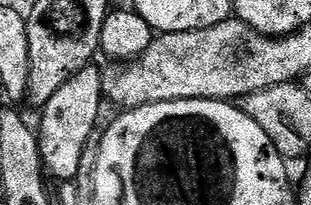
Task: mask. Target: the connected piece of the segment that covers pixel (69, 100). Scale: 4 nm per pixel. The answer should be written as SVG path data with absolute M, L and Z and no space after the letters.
M89 66L83 68L83 70L80 71L77 76L71 76L62 86L62 90L58 90L58 94L54 94L54 96L42 106L41 112L44 113L42 113L40 116L40 128L38 127L38 149L40 152L40 163L45 173L47 173L51 179L53 176L53 178L56 180L68 180L68 182L75 181L76 175L78 174L78 166L82 162L82 150L86 146L86 142L90 139L93 139L94 133L92 133L92 131L94 131L96 128L96 119L98 119L100 116L100 104L102 105L102 76L99 71L96 73L94 69L95 67Z

